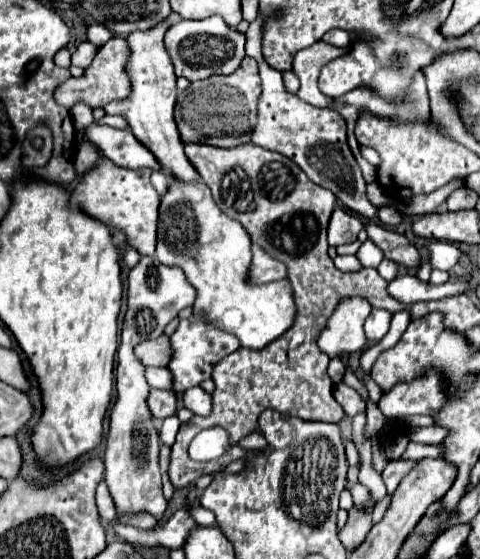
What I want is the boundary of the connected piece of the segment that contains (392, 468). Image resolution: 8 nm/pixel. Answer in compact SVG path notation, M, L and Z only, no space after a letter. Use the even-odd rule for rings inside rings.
M400 459L400 461L388 461L386 469L382 471L382 479L386 483L388 493L394 493L394 489L398 487L398 483L406 477L406 473L410 473L410 469L414 469L418 465L418 461L410 461L410 459Z

